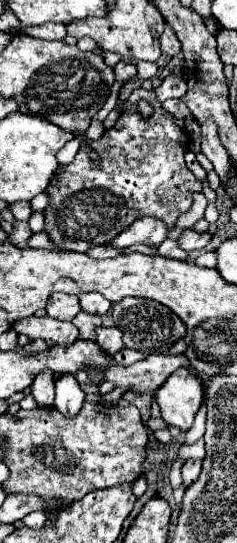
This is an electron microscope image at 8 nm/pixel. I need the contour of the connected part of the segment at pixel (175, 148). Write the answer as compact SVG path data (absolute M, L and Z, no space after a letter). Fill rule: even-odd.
M135 89L129 97L127 109L121 113L115 127L107 129L101 139L97 139L89 145L83 143L79 153L75 155L73 163L67 167L61 165L53 183L49 185L47 193L51 195L51 201L45 209L45 231L51 235L51 241L55 245L59 245L61 249L85 253L87 249L91 249L95 245L107 243L119 231L129 227L129 223L133 223L137 217L145 217L145 215L159 217L169 229L173 229L177 225L179 215L189 211L189 207L193 203L191 193L201 191L201 181L195 179L195 175L187 169L185 159L183 159L185 153L189 151L189 143L191 143L189 133L177 125L175 117L169 115L161 107L161 103L155 99L155 95L145 89ZM141 99L147 99L151 103L151 107L153 107L151 117L143 117L135 109L135 103L139 103ZM89 149L97 151L99 165L95 165L91 161Z

